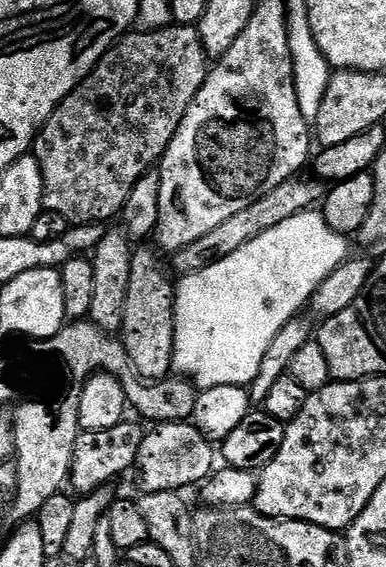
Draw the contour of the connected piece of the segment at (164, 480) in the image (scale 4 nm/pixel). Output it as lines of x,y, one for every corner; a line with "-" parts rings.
182,422
180,424
154,424
144,433
144,435
142,435
139,454
137,455
135,473
137,472
137,480
141,483
140,491
142,493
180,493
182,490
185,490
181,488
189,488
192,484
194,484
194,486
200,485
202,482
208,480
215,471
213,456
215,460
214,445
207,438
203,438
203,434
199,434
199,430
193,423

